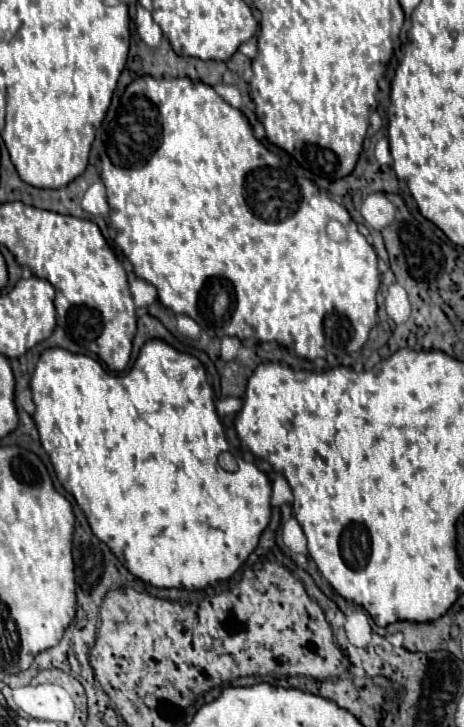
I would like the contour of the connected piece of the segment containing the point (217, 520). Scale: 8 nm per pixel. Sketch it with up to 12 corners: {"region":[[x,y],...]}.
{"region":[[49,348],[33,420],[155,588],[229,580],[271,518],[195,356]]}

